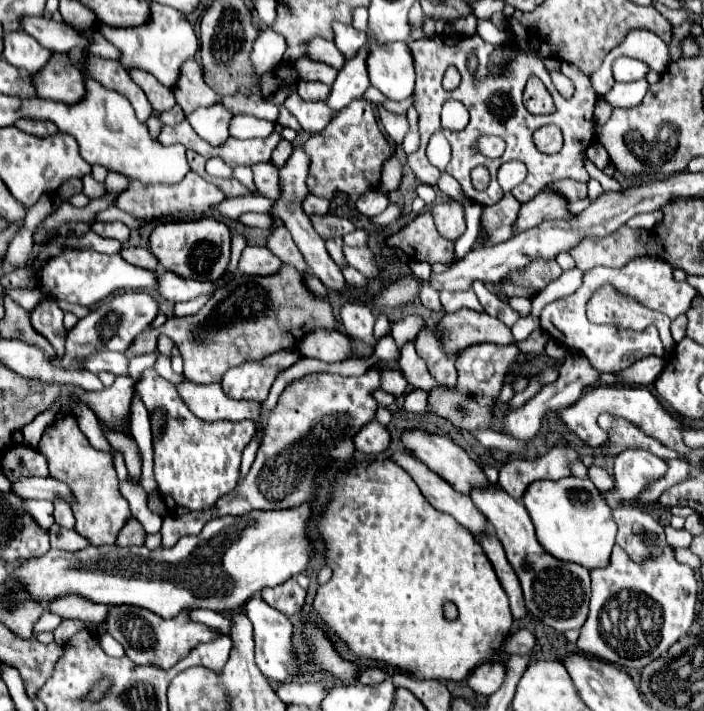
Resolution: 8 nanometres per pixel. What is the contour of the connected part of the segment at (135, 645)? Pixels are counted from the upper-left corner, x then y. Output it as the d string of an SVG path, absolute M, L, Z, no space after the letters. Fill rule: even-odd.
M115 605L115 607L109 607L105 625L107 625L107 633L113 635L125 647L125 655L135 665L155 665L161 669L171 669L177 661L187 657L187 653L195 649L195 645L213 641L219 635L215 629L203 623L191 621L189 613L191 609L183 609L179 617L163 619L151 613L149 609L139 609L133 605Z

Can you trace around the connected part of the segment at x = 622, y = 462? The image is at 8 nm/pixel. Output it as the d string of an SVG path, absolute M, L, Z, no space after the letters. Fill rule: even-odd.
M623 451L615 457L613 465L613 489L599 491L611 509L619 507L623 501L633 501L641 493L641 489L663 477L667 465L649 451Z

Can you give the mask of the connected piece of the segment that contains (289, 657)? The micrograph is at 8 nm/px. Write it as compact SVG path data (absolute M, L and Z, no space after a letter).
M261 595L251 597L251 601L247 601L245 605L247 617L253 623L255 629L255 661L257 667L261 669L261 673L271 681L271 683L283 683L283 681L293 681L293 675L299 679L307 679L309 675L315 673L307 673L307 669L303 665L299 665L291 653L291 637L293 637L293 625L291 621L279 613L277 609L269 607Z

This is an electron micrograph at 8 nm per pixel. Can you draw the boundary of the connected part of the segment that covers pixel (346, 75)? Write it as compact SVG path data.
M369 43L359 49L355 57L351 57L345 67L339 71L339 77L335 79L331 87L331 95L327 99L327 105L331 105L333 111L341 111L345 105L349 105L353 99L361 99L367 83L367 55L369 55Z

